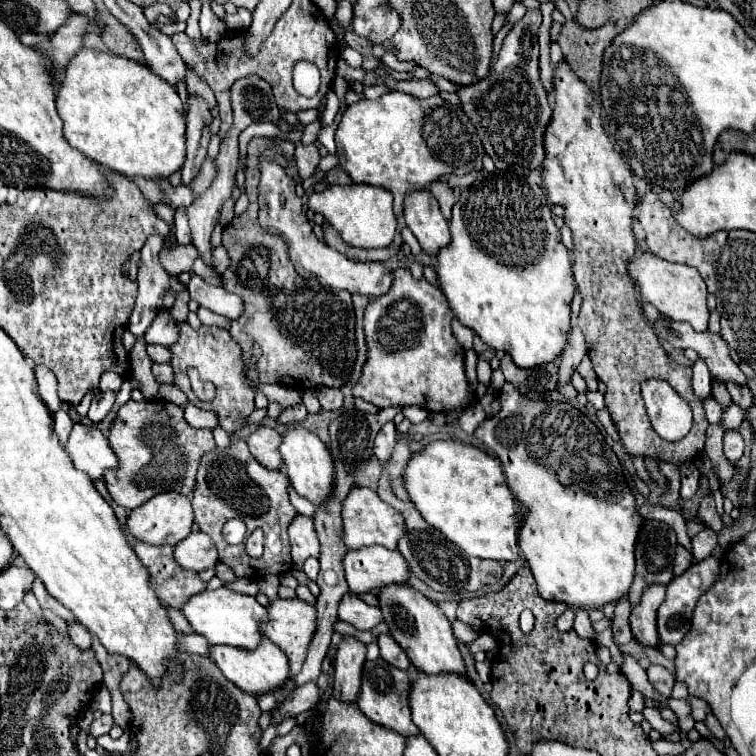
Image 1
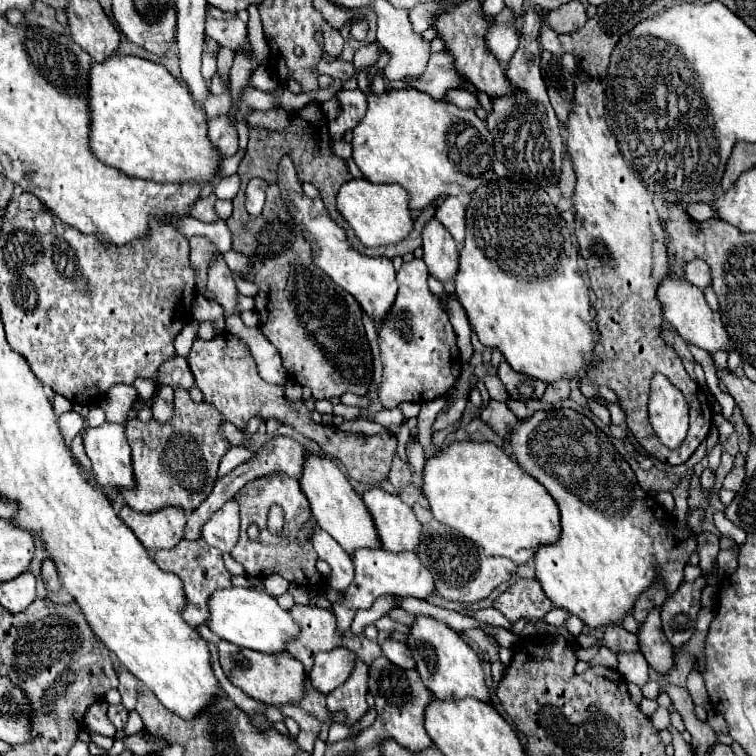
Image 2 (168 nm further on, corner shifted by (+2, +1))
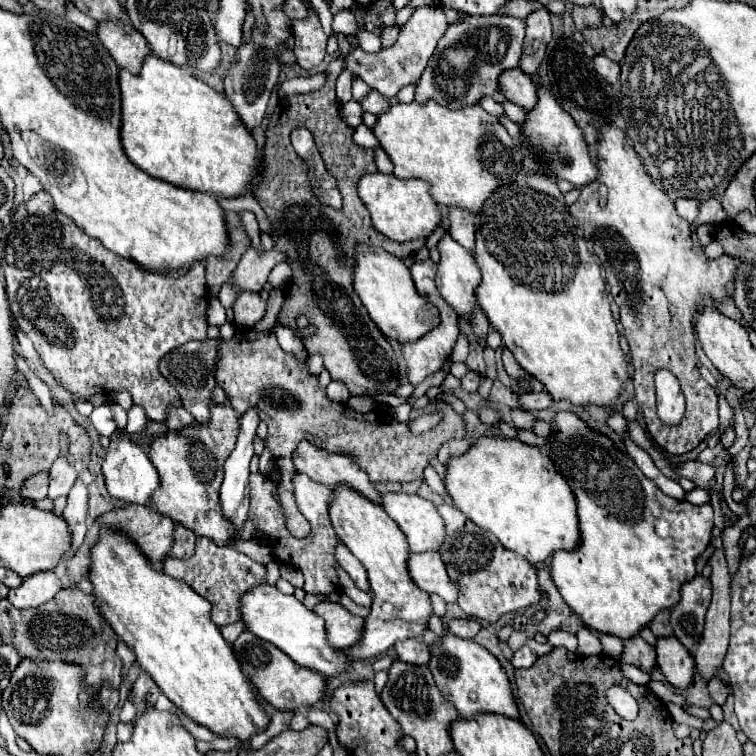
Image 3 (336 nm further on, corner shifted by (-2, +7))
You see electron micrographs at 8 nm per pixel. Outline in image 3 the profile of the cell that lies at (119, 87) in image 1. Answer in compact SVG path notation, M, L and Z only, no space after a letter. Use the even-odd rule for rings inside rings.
M147 56L141 64L139 74L131 74L119 68L119 90L121 90L121 146L127 158L143 172L169 184L205 190L217 196L239 196L249 190L249 184L257 172L257 148L251 132L247 132L233 112L231 102L205 82L197 80L189 68L159 60L159 56Z

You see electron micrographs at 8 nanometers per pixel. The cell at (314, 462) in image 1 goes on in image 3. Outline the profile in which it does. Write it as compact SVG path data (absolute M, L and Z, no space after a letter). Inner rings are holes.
M337 484L331 490L333 500L329 502L329 516L335 534L365 566L373 594L371 614L365 618L361 640L353 648L343 650L343 656L347 660L369 660L387 652L399 640L421 636L427 628L427 620L433 614L433 608L429 594L415 588L413 580L407 576L407 538L403 532L399 532L399 526L387 516L387 512L347 484Z

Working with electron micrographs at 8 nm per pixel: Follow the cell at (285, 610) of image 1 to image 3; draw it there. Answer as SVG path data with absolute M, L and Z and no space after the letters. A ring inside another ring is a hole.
M319 602L313 612L325 620L325 630L327 630L327 642L335 648L349 648L361 638L361 628L363 628L363 618L351 614L347 608L341 604L333 602Z

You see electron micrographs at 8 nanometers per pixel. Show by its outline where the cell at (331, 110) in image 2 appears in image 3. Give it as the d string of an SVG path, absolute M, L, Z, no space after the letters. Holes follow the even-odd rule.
M372 89L371 92L359 102L365 111L375 115L386 112L390 106L388 99L375 89Z

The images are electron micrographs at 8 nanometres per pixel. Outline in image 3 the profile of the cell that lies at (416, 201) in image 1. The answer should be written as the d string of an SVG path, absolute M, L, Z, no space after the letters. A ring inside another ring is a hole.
M449 232L443 234L437 250L441 256L437 270L439 294L457 310L461 318L469 318L471 308L475 306L475 288L481 282L481 272L473 254L455 242Z

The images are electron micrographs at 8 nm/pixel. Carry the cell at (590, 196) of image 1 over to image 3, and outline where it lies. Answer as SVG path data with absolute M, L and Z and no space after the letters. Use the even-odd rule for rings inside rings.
M599 124L597 144L595 166L599 174L591 184L581 188L581 196L569 212L583 228L585 240L599 258L619 306L621 326L625 326L629 344L635 400L645 418L647 432L665 452L673 456L687 454L719 426L717 394L697 370L693 318L703 304L703 296L727 296L725 286L731 282L731 276L735 276L735 260L729 256L717 260L705 258L703 248L697 248L691 240L689 222L677 216L663 188L655 186L647 176L633 144L619 126ZM629 260L637 262L637 282L631 282L623 272L623 264ZM659 368L669 368L677 380L681 380L681 390L687 396L687 412L679 426L665 426L655 414L653 374Z

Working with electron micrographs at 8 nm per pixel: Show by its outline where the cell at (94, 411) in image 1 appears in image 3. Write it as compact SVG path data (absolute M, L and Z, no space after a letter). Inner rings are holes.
M107 404L97 406L89 418L91 418L91 424L95 426L95 430L97 430L101 436L111 436L111 432L117 430L117 426L115 426L115 422L113 422L113 416L111 416L111 410L109 410Z

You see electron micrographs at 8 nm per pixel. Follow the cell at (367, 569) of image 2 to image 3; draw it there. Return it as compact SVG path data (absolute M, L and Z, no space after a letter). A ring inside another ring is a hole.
M411 552L407 560L407 572L415 586L423 592L437 594L445 602L455 602L457 588L447 576L445 564L437 552Z

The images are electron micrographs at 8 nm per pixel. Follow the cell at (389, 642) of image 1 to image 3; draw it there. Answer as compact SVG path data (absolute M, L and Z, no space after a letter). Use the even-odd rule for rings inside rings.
M417 638L397 642L395 654L399 660L409 662L409 664L427 664L427 660L429 660L429 648L425 644L421 644Z

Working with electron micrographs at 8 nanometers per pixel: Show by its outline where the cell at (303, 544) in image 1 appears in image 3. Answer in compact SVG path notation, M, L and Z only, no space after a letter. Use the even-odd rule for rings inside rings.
M343 542L337 544L335 558L337 558L337 562L341 564L341 568L351 576L351 580L355 582L355 586L367 592L367 590L369 590L369 580L367 580L365 568L363 568L363 564L359 564L359 560L355 560L355 556L345 548Z

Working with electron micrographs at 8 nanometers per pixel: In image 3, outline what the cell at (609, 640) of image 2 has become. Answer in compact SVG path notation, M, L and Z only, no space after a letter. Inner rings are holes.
M631 636L623 642L623 654L619 662L633 664L645 672L651 672L655 666L655 648L647 644L641 636Z

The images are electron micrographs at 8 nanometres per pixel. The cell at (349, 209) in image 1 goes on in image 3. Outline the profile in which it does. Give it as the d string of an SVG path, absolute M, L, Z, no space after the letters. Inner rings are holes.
M365 174L357 186L359 198L371 214L373 228L391 240L407 242L429 236L441 224L441 212L429 196L429 184L423 180L399 180L393 174Z

